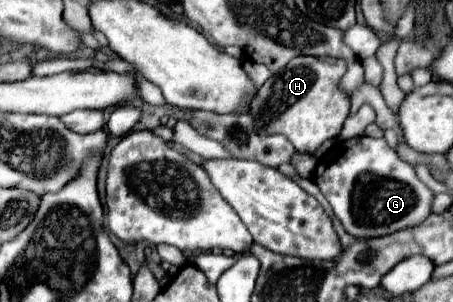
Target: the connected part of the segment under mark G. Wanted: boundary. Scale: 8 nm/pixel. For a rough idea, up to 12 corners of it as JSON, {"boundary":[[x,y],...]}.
{"boundary":[[384,138],[338,140],[314,182],[344,230],[424,222],[432,190]]}

